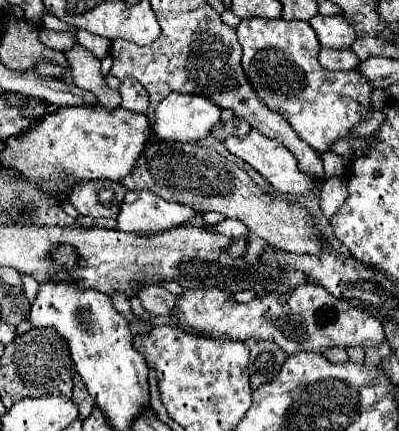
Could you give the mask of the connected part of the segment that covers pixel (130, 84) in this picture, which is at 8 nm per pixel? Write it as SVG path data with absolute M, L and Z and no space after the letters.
M125 77L121 81L119 93L121 93L121 99L123 99L121 107L125 107L129 111L135 111L135 113L147 113L147 109L149 109L149 95L141 87L141 83L137 83L137 79Z

